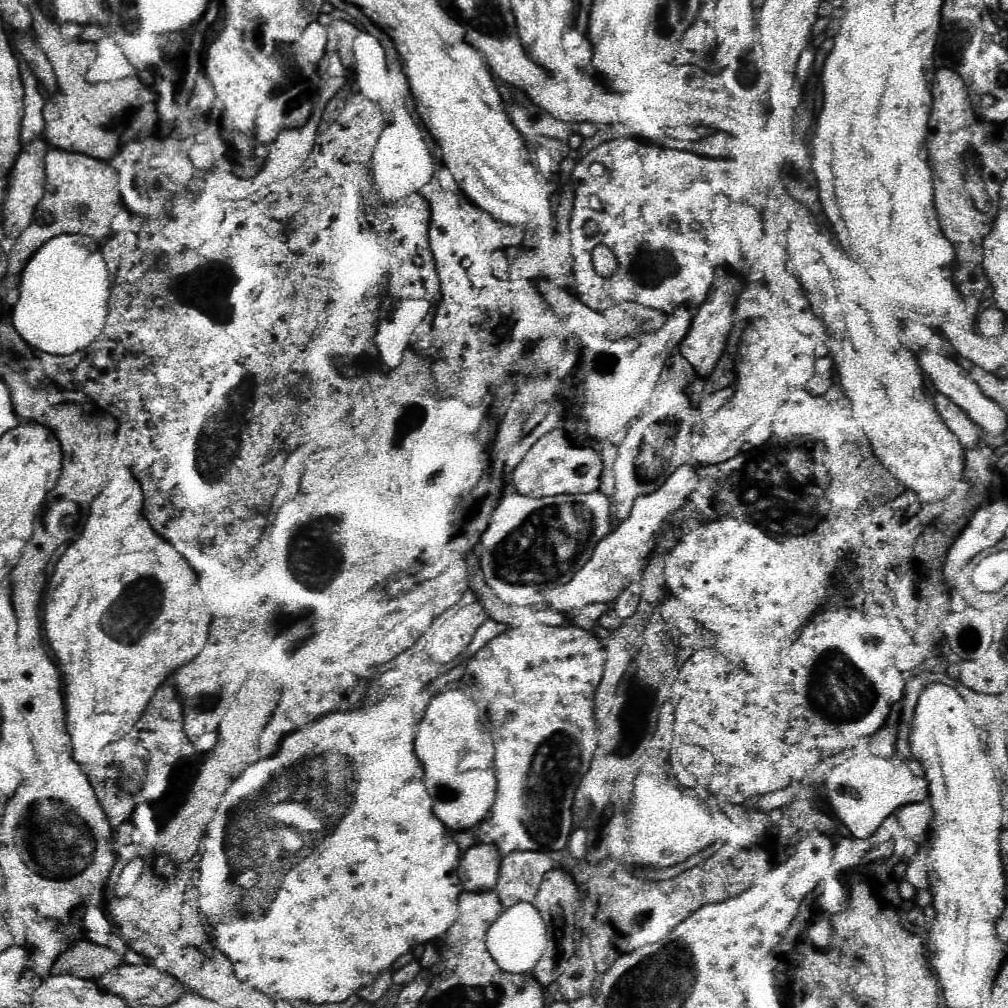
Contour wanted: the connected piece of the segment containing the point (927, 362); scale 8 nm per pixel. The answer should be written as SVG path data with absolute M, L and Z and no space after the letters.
M922 349L918 353L918 363L924 369L924 373L930 377L932 385L936 387L936 391L946 395L952 403L956 403L984 433L990 433L990 435L1002 435L1004 433L1004 429L1006 429L1006 413L1002 411L1002 407L998 403L994 403L994 399L986 397L980 391L980 387L970 379L968 371L964 371L954 359L944 357L944 355L936 353L936 351Z

